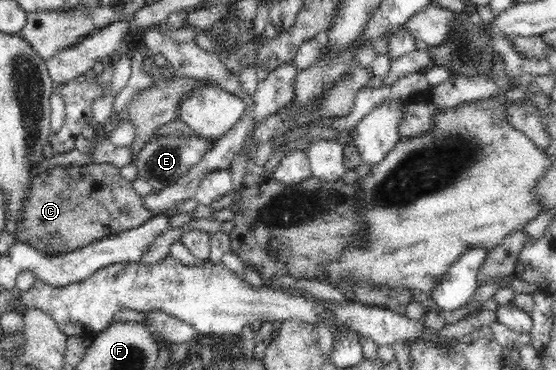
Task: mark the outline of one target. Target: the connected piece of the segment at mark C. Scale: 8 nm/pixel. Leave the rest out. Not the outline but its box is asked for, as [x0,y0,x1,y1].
[16,164,157,256]

